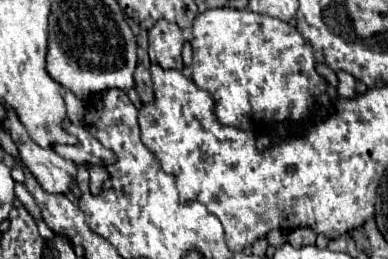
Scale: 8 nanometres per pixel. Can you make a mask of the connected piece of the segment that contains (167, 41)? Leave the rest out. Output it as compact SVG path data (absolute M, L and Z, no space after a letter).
M164 19L156 21L154 27L148 31L150 47L148 55L152 63L158 63L164 69L182 69L182 29L176 23L168 23Z

